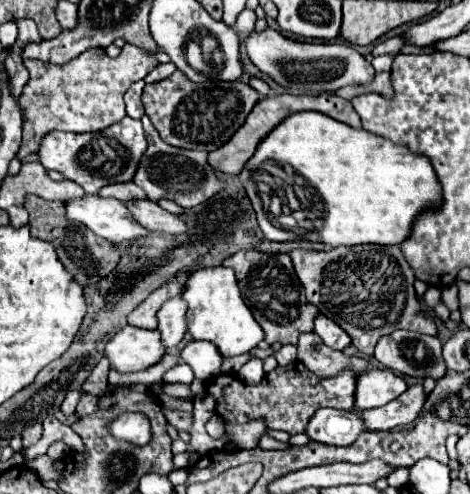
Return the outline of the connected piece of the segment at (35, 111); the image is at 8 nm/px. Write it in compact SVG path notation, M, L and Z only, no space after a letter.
M126 44L120 52L120 56L116 58L108 58L104 48L92 48L86 50L84 54L80 54L78 58L74 58L68 64L56 66L50 62L42 62L42 60L32 60L26 58L24 66L30 70L30 80L24 86L24 92L20 96L20 106L24 110L24 138L22 138L22 148L18 152L18 160L24 160L30 154L38 152L40 146L40 138L44 138L46 134L50 134L52 130L64 130L64 132L98 132L104 130L108 126L112 126L114 122L120 122L126 116L124 110L124 92L128 90L128 86L132 82L142 80L150 70L154 70L154 66L158 66L160 62L156 60L156 56L148 54L146 50L134 46L134 44Z

